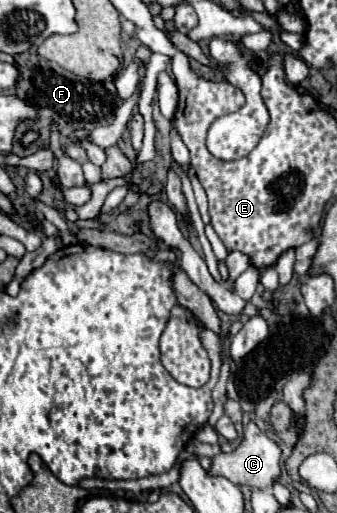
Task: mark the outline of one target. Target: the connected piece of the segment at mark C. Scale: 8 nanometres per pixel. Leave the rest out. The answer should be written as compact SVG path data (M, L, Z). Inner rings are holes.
M250 421L244 427L244 439L238 445L238 449L232 451L232 453L220 453L220 455L216 455L212 459L210 473L226 477L226 479L230 479L236 485L250 485L254 489L270 489L280 479L280 459L282 459L280 447L272 439L268 439L256 427L256 423Z

